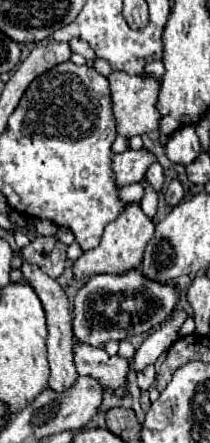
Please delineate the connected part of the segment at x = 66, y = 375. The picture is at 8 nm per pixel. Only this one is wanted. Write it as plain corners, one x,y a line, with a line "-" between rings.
22,264
22,274
30,282
30,286
38,294
38,298
42,300
42,306
44,306
44,312
46,312
46,322
48,322
48,362
50,362
50,370
52,370
48,384
50,384
52,390
66,390
78,378
78,372
74,370
74,362
72,362
72,350
70,350
70,338
72,338
70,302
68,302
64,290
60,288
60,284
56,280
52,280
50,276
42,274
42,270
38,270
38,266

